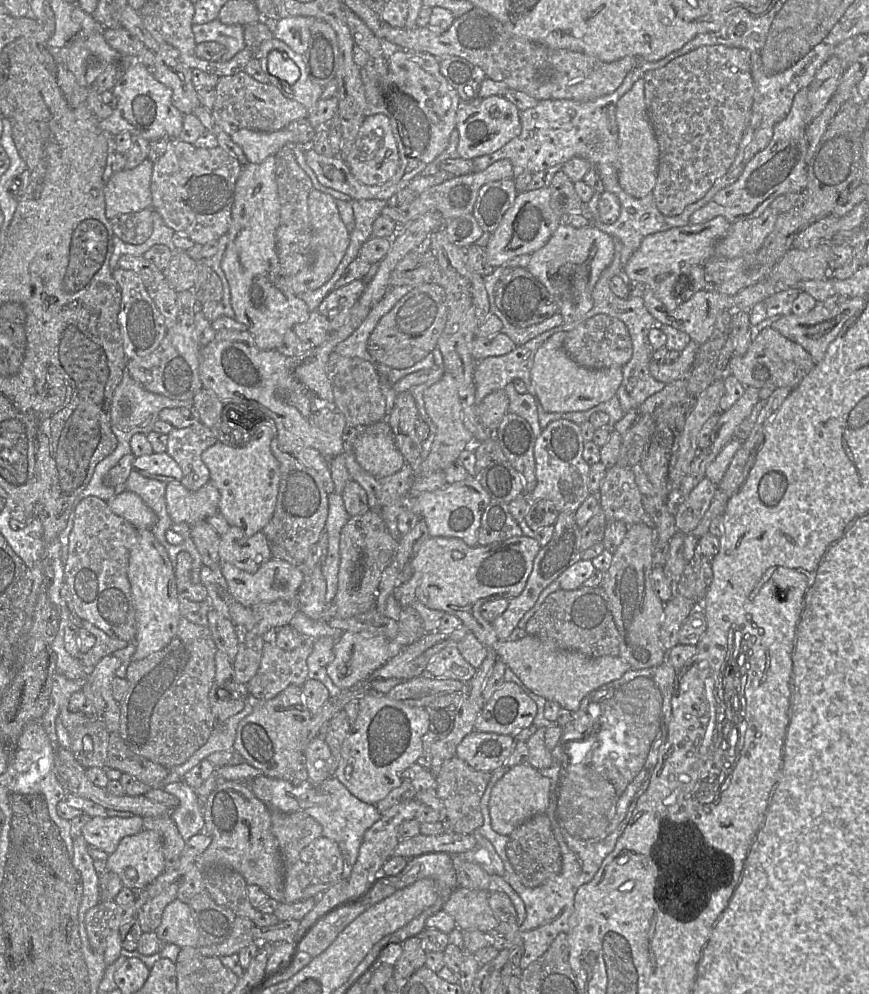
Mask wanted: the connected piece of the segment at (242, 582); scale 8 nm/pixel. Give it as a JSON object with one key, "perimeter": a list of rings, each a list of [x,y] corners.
{"perimeter":[[[273,558],[262,565],[255,573],[240,570],[229,562],[221,562],[220,571],[226,580],[229,595],[247,608],[259,603],[293,600],[297,596],[304,579],[301,567]]]}

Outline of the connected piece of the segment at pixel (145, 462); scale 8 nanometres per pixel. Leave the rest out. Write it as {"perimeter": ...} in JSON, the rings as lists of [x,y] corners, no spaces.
{"perimeter":[[[166,452],[151,453],[136,457],[133,468],[142,476],[164,483],[180,482],[182,470],[178,463]]]}

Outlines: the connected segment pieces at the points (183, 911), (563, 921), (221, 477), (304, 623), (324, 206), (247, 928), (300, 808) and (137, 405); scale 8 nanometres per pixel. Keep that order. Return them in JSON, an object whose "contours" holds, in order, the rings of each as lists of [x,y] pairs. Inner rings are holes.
{"contours":[[[[175,899],[164,909],[160,925],[155,931],[166,944],[178,947],[197,947],[199,933],[192,918],[189,905]]],[[[666,661],[652,668],[630,669],[621,678],[587,694],[586,696],[590,696],[590,700],[592,700],[587,713],[582,712],[582,717],[577,716],[571,725],[561,727],[562,741],[560,743],[564,744],[568,762],[565,762],[564,769],[561,769],[558,762],[554,762],[551,767],[539,771],[551,780],[546,814],[551,821],[554,836],[561,849],[562,869],[559,874],[538,887],[528,888],[521,883],[506,853],[509,836],[500,835],[492,829],[489,812],[491,792],[508,769],[501,767],[491,773],[491,779],[480,802],[483,824],[473,834],[485,837],[494,846],[505,868],[503,878],[525,904],[526,917],[519,926],[524,944],[524,953],[519,962],[522,970],[543,955],[559,933],[567,933],[577,890],[593,879],[605,857],[613,851],[618,838],[632,817],[638,799],[647,789],[658,761],[659,751],[667,738],[676,676],[677,670]]],[[[251,416],[250,423],[254,425],[256,430],[254,435],[248,439],[247,437],[238,437],[244,442],[238,445],[224,444],[217,441],[215,444],[207,448],[202,453],[202,461],[210,471],[210,481],[220,493],[220,501],[218,512],[226,519],[230,526],[240,527],[246,537],[251,537],[255,533],[262,531],[273,516],[280,481],[279,462],[271,452],[271,441],[275,436],[275,432],[267,421],[258,422],[256,416]]],[[[301,611],[294,614],[289,625],[306,639],[313,640],[313,650],[307,659],[308,679],[320,681],[330,697],[340,694],[341,689],[327,674],[327,665],[333,658],[334,643],[343,631],[330,627],[325,621],[313,620]]],[[[313,188],[308,196],[308,210],[311,222],[312,261],[296,275],[284,277],[286,284],[296,295],[324,285],[334,274],[350,243],[350,232],[340,217],[335,198]]],[[[236,916],[232,932],[227,940],[220,944],[197,947],[199,952],[206,957],[223,957],[238,952],[254,942],[253,928],[256,927],[251,920]]],[[[260,775],[248,785],[271,812],[303,812],[319,822],[323,836],[335,841],[340,848],[344,861],[342,878],[350,878],[366,831],[381,818],[376,805],[359,800],[334,776],[320,784],[306,780],[294,785],[290,781]]],[[[126,364],[126,371],[114,391],[111,404],[111,428],[117,438],[117,447],[110,455],[105,457],[96,465],[92,478],[86,487],[88,490],[82,492],[78,496],[78,500],[87,496],[96,496],[104,501],[107,501],[117,495],[113,487],[108,487],[103,484],[103,478],[123,456],[132,453],[130,445],[132,436],[137,433],[147,435],[151,432],[155,422],[159,419],[159,413],[161,410],[165,408],[184,408],[191,406],[193,406],[192,400],[174,400],[146,390],[129,375]]]]}

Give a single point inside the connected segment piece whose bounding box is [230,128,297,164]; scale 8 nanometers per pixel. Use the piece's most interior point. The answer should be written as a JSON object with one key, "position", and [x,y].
{"position":[257,146]}

